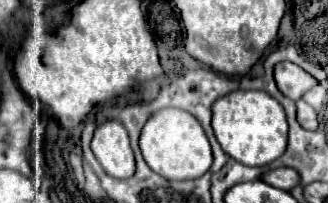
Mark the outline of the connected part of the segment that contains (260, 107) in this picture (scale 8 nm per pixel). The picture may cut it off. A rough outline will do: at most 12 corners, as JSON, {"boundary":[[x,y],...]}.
{"boundary":[[236,89],[212,103],[212,129],[250,167],[286,151],[284,107]]}

